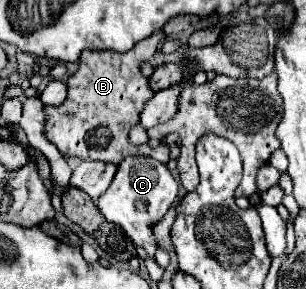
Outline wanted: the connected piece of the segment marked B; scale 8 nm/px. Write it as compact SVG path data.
M156 31L144 41L136 43L130 51L86 51L80 57L78 71L66 81L68 97L62 105L44 107L46 123L44 135L50 143L58 147L64 157L78 159L98 159L120 163L128 155L150 155L154 157L156 149L150 145L132 145L128 141L130 129L140 123L140 113L146 101L154 95L148 85L148 79L140 73L140 63L148 61L158 43L164 39L164 31Z

